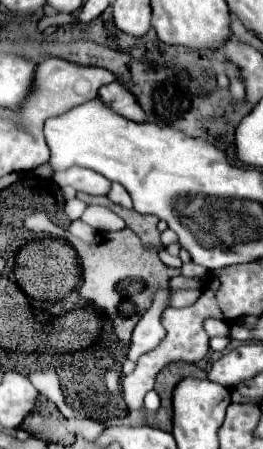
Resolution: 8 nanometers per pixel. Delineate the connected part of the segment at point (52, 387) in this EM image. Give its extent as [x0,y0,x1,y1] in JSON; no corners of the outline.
[29,372,93,420]

